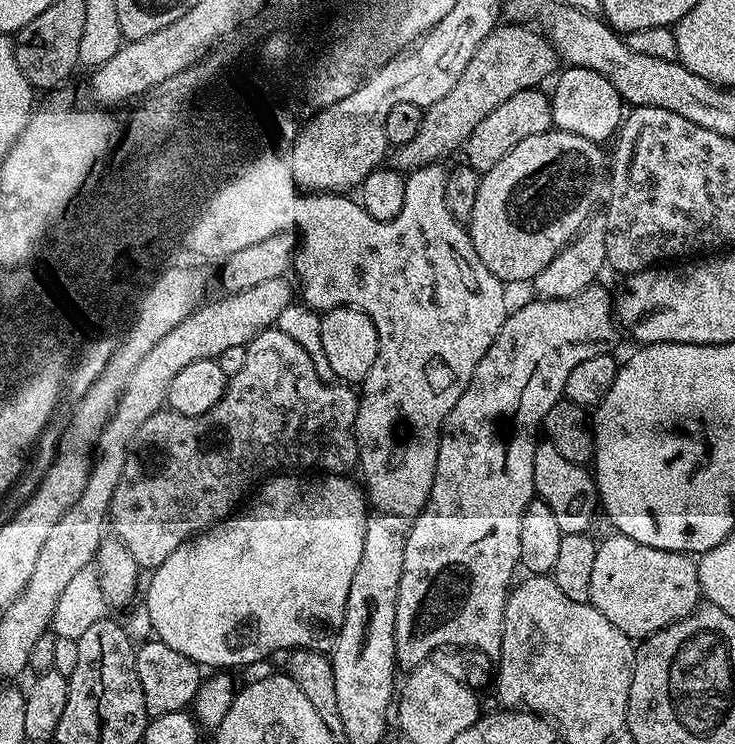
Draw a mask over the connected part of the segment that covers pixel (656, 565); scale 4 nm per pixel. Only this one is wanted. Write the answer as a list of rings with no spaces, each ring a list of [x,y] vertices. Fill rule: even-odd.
[[[611,534],[597,543],[594,554],[594,571],[590,573],[589,601],[622,634],[631,636],[633,641],[639,642],[646,636],[652,636],[658,630],[670,626],[675,620],[688,616],[701,603],[700,579],[696,569],[697,561],[691,555],[683,552],[667,552],[658,550],[654,546],[646,546],[642,542],[634,542],[634,538],[626,538],[619,534]]]

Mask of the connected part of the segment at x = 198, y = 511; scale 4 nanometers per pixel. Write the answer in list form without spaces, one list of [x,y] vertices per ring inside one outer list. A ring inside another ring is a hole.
[[[277,326],[266,328],[258,333],[253,340],[247,341],[244,353],[246,354],[246,362],[242,362],[242,370],[229,375],[228,384],[224,388],[222,398],[206,414],[187,416],[171,410],[155,412],[153,416],[146,418],[146,422],[142,422],[142,426],[138,426],[131,444],[128,445],[126,462],[122,466],[122,478],[114,490],[112,500],[108,503],[108,515],[111,531],[112,528],[116,531],[113,532],[115,539],[122,541],[126,550],[130,550],[136,567],[141,570],[151,570],[162,566],[162,562],[166,562],[166,558],[170,558],[170,554],[174,554],[174,550],[178,550],[178,546],[182,546],[187,540],[203,532],[205,528],[219,524],[221,520],[231,516],[237,505],[245,499],[244,491],[248,487],[251,489],[257,482],[263,481],[273,474],[292,474],[300,470],[296,468],[317,468],[317,473],[320,474],[348,474],[351,473],[351,468],[353,471],[357,467],[360,458],[356,445],[357,393],[347,383],[328,383],[320,378],[315,373],[314,362],[311,361],[306,350],[294,338],[290,338],[289,334],[284,334]]]

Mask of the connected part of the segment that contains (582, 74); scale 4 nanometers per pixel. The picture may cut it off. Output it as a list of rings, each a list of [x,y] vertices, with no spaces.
[[[568,66],[555,77],[554,83],[556,89],[550,92],[553,129],[576,134],[593,142],[611,141],[617,135],[626,115],[626,105],[605,76],[589,68]]]

